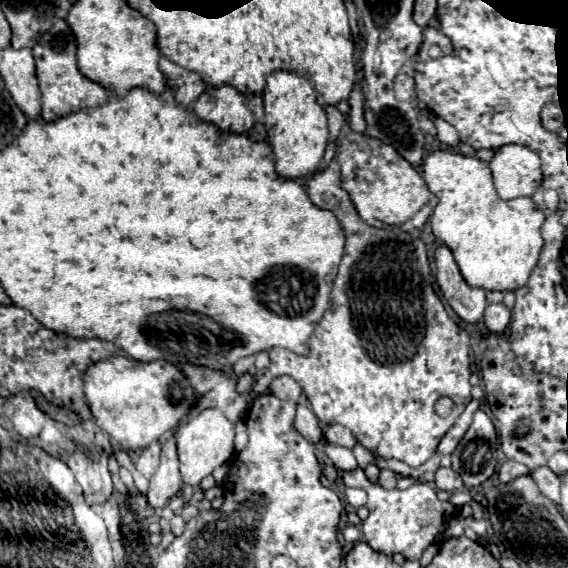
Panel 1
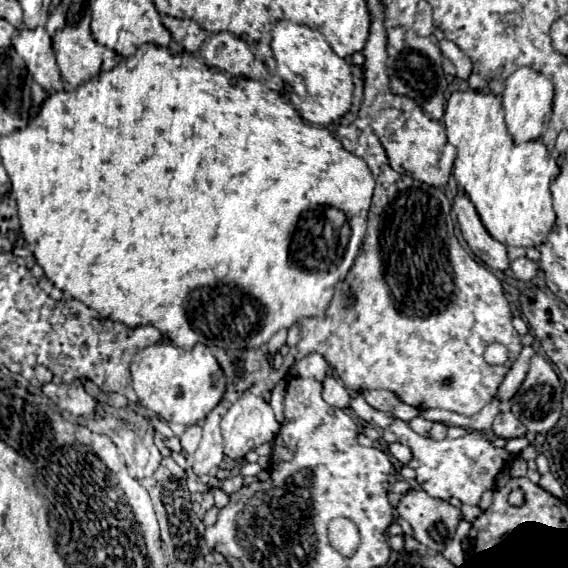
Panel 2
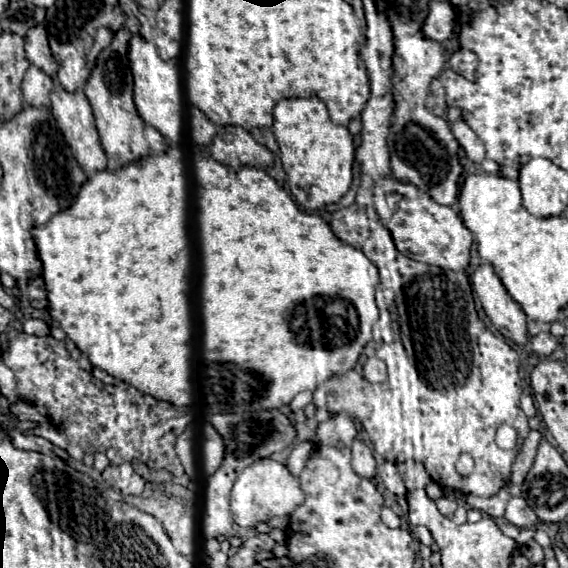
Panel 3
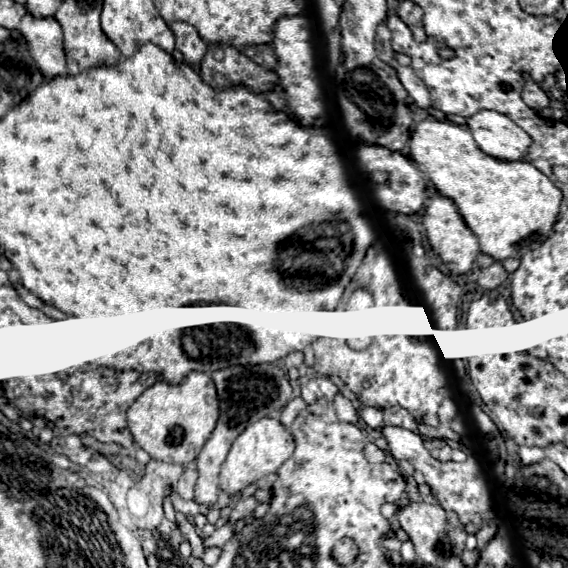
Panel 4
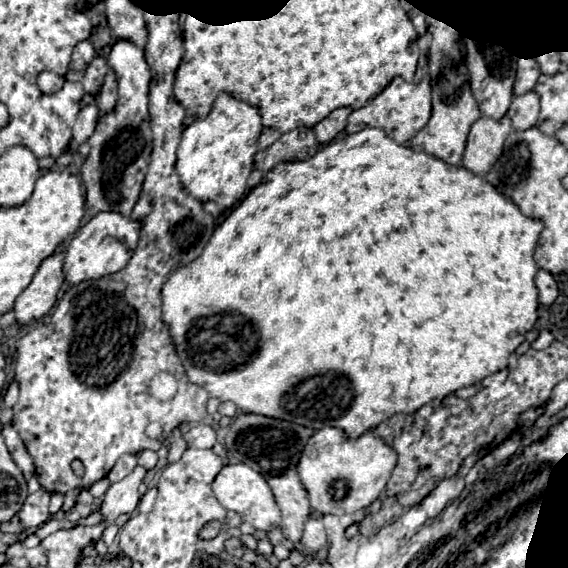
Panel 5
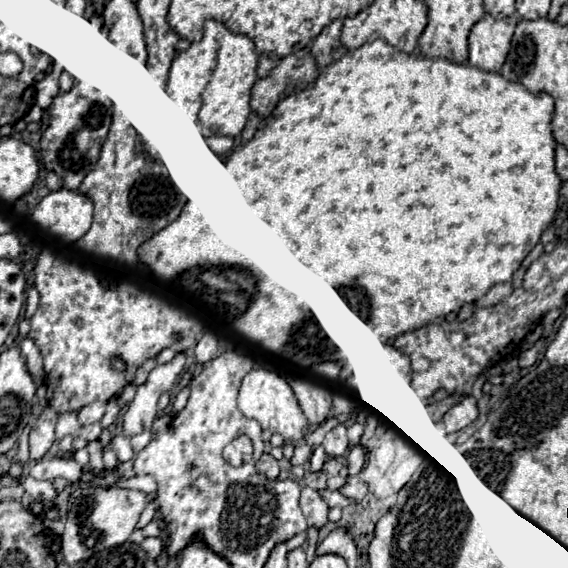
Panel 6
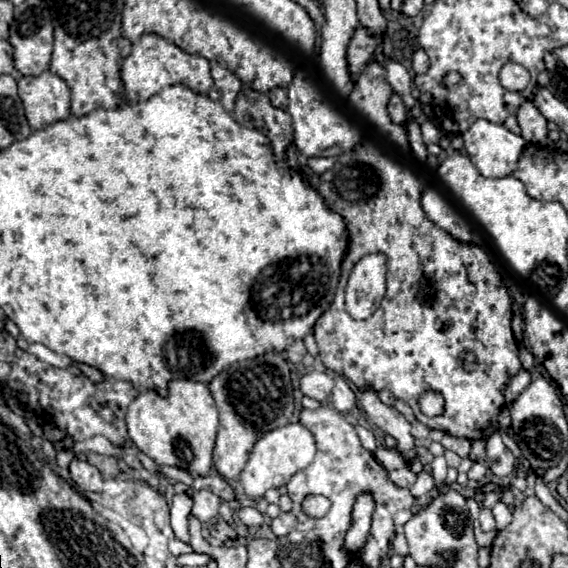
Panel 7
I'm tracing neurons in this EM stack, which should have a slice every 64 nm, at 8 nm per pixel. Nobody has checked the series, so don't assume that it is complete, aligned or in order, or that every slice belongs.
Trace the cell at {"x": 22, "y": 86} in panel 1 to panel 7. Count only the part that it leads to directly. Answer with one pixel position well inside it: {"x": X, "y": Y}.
{"x": 46, "y": 98}

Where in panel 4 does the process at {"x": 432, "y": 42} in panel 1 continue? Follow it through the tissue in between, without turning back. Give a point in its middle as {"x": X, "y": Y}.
{"x": 411, "y": 15}

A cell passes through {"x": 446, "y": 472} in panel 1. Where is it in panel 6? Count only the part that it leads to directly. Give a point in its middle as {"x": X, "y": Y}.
{"x": 41, "y": 437}

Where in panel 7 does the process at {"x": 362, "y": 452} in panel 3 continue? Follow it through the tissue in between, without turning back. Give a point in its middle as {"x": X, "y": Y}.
{"x": 344, "y": 399}

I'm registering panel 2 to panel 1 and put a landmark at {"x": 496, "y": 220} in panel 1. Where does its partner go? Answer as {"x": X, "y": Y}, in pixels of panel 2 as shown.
{"x": 509, "y": 175}

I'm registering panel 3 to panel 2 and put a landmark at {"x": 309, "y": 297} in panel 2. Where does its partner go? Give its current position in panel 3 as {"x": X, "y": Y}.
{"x": 332, "y": 367}

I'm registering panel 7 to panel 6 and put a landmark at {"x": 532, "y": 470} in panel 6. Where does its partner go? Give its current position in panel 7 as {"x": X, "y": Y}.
{"x": 26, "y": 542}

